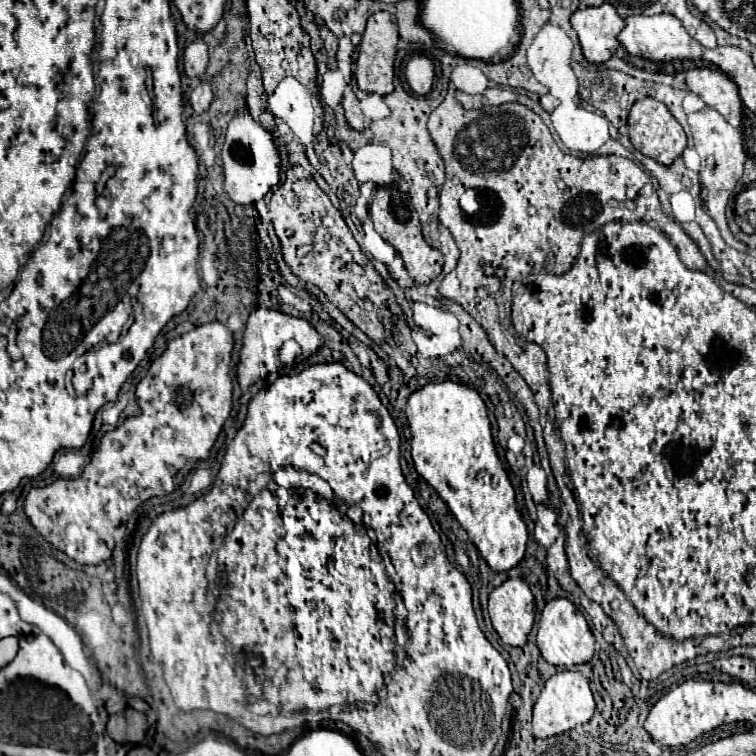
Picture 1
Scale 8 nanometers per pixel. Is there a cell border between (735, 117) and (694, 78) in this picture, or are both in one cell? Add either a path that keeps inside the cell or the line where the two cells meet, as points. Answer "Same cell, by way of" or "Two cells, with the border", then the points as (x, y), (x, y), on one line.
Same cell, by way of (735, 108)

